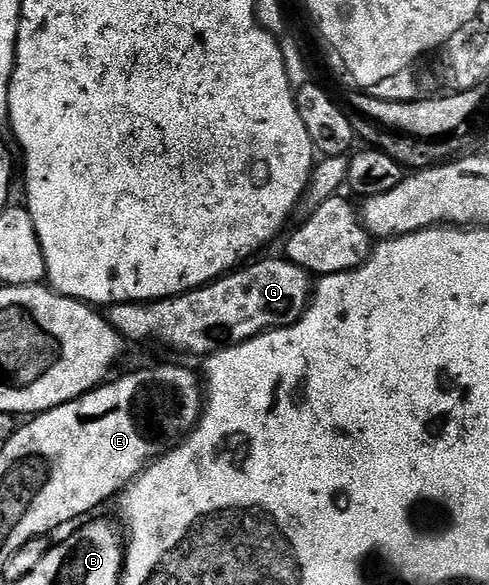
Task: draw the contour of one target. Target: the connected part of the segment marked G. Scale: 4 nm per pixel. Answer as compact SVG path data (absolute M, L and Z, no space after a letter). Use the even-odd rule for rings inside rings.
M284 258L278 260L259 260L254 259L252 262L246 263L244 266L238 267L236 270L220 276L218 280L212 280L209 284L204 284L202 288L196 288L190 292L184 292L181 296L172 296L166 300L147 300L140 304L111 304L107 308L107 319L112 328L120 334L126 341L129 340L154 340L157 344L166 344L169 348L174 348L177 352L190 352L193 356L201 356L200 358L208 358L214 352L218 352L221 348L232 348L235 344L242 344L251 338L255 338L259 334L268 332L270 328L286 328L291 326L305 312L311 303L311 276L310 273L304 272L299 266L295 266L291 261Z

